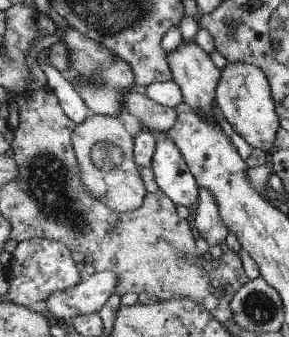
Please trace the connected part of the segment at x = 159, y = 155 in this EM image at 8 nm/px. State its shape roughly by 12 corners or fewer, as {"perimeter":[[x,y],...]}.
{"perimeter":[[154,133],[155,181],[176,206],[197,205],[200,187],[179,148]]}

